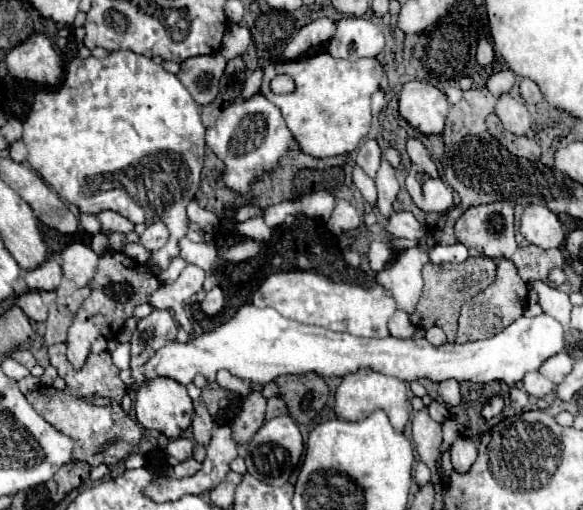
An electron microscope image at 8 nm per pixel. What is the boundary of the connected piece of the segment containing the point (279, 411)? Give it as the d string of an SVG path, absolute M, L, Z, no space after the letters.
M271 397L267 401L267 419L273 419L277 415L287 415L287 405L281 397Z

